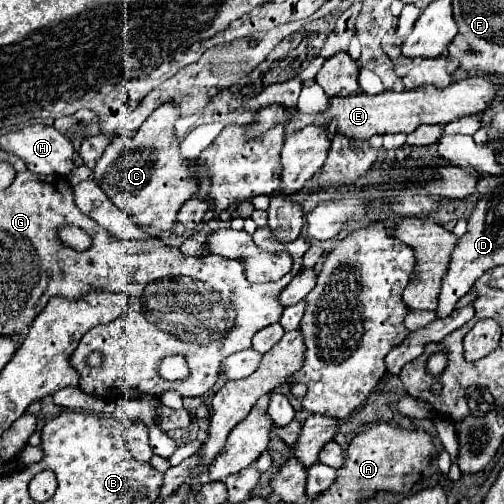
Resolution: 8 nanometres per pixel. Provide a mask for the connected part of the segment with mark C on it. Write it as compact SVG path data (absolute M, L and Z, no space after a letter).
M172 105L158 107L134 137L116 137L116 141L110 141L94 167L94 181L100 189L140 227L172 229L178 209L196 193L196 173L188 169L172 133L176 117L178 111Z

